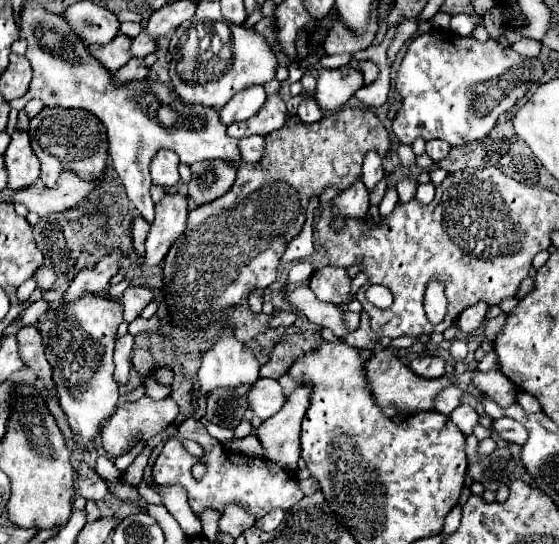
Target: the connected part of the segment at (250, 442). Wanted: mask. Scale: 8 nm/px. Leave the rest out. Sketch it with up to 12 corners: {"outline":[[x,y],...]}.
{"outline":[[254,434],[226,440],[222,446],[246,456],[262,456]]}

